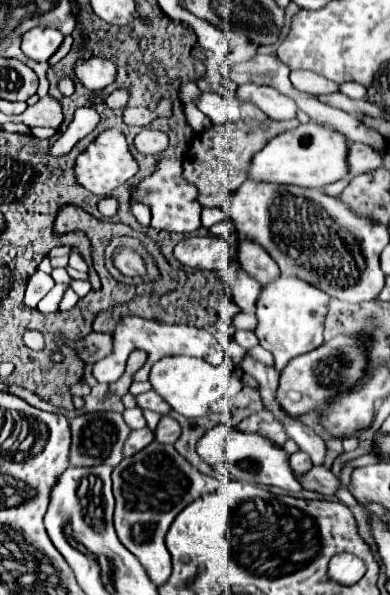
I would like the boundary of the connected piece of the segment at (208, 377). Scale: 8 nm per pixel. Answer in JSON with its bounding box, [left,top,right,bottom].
[150,356,240,418]

